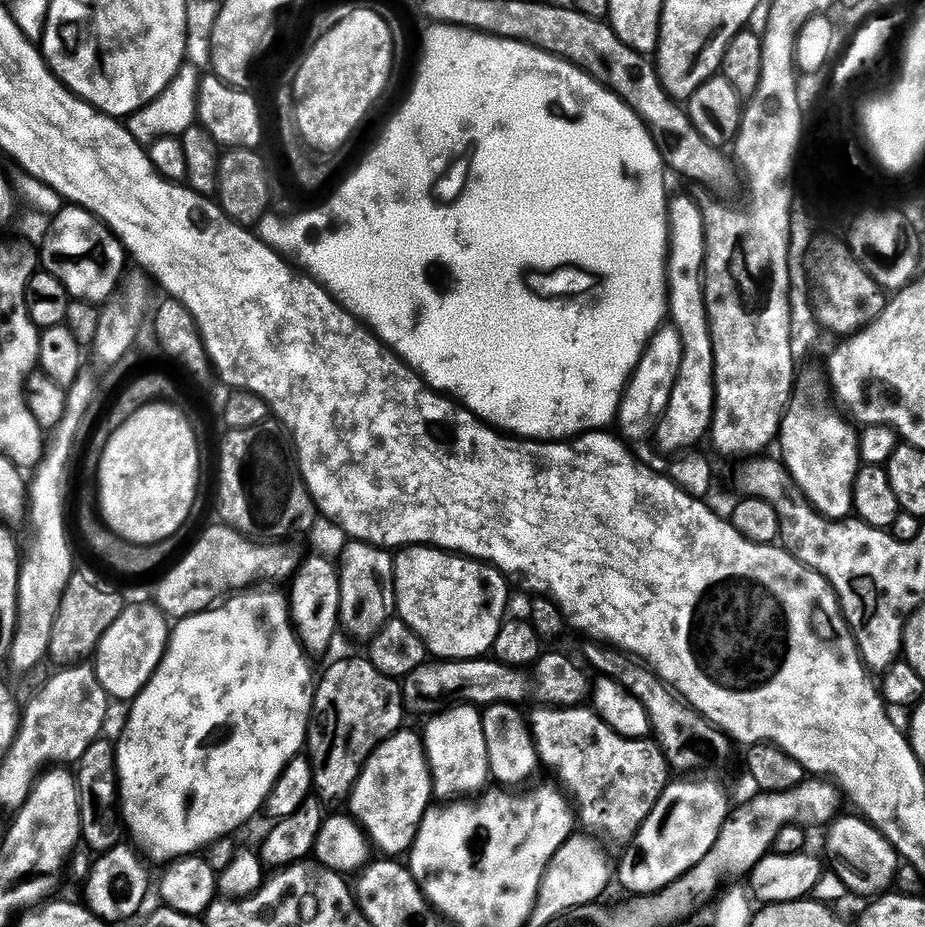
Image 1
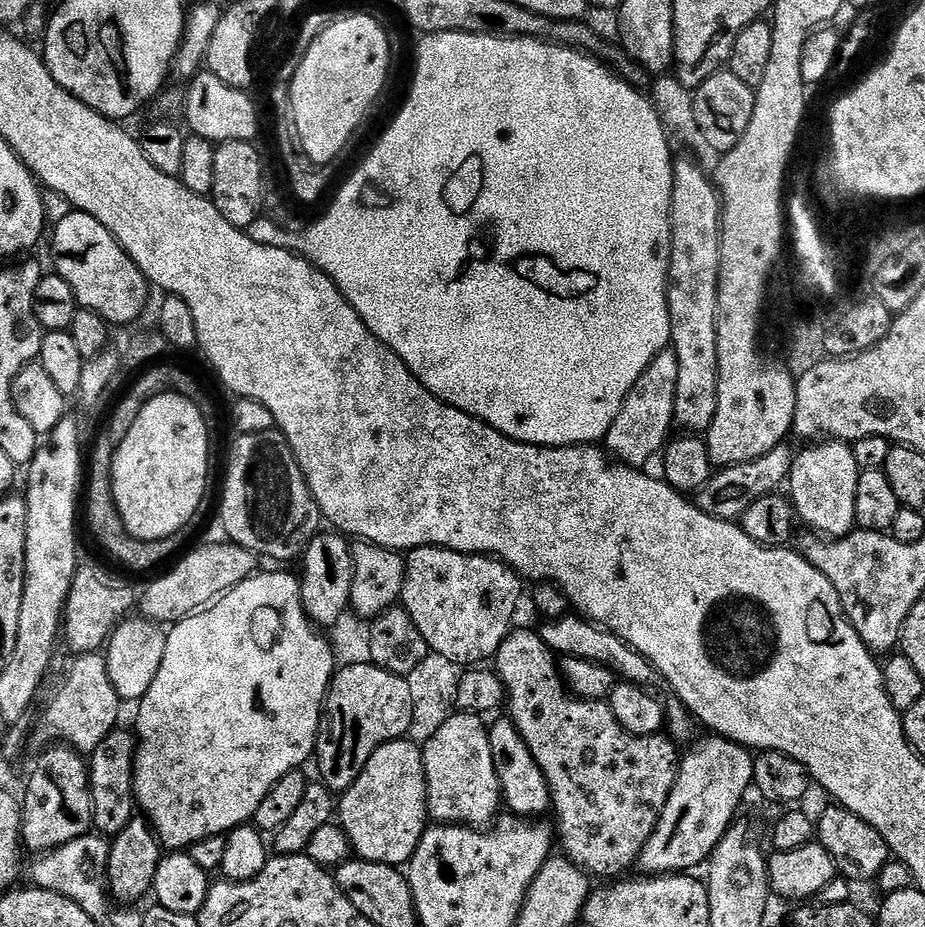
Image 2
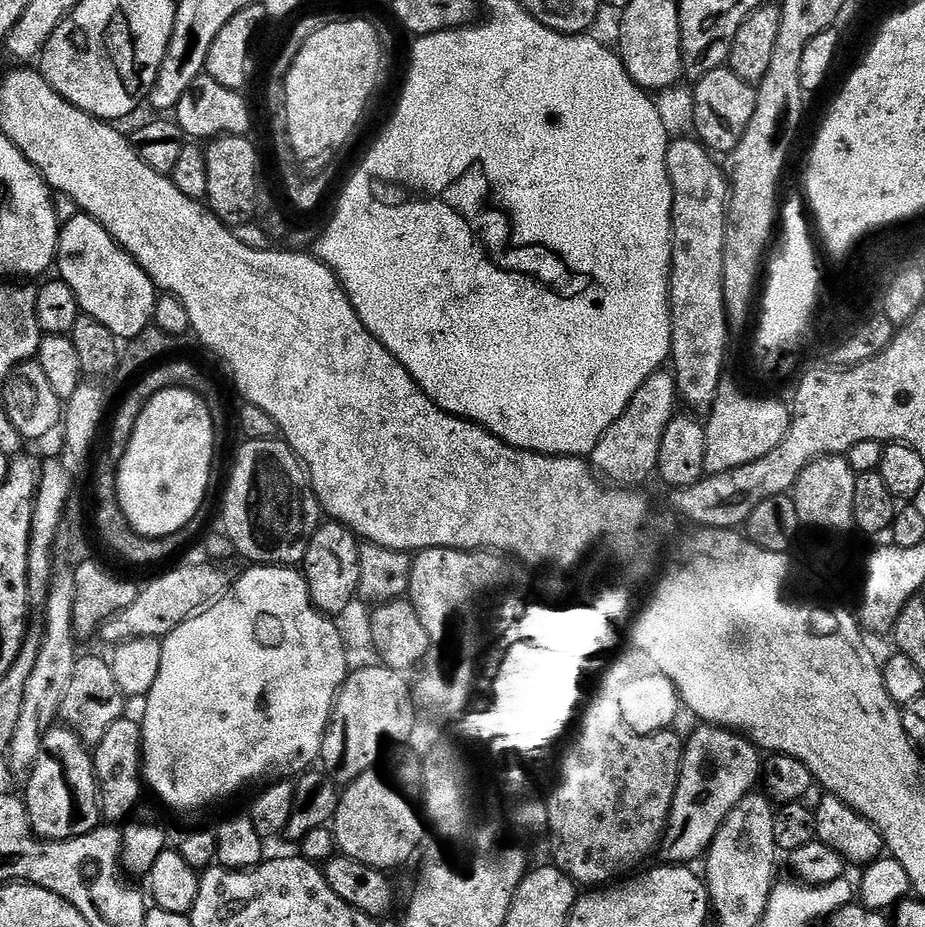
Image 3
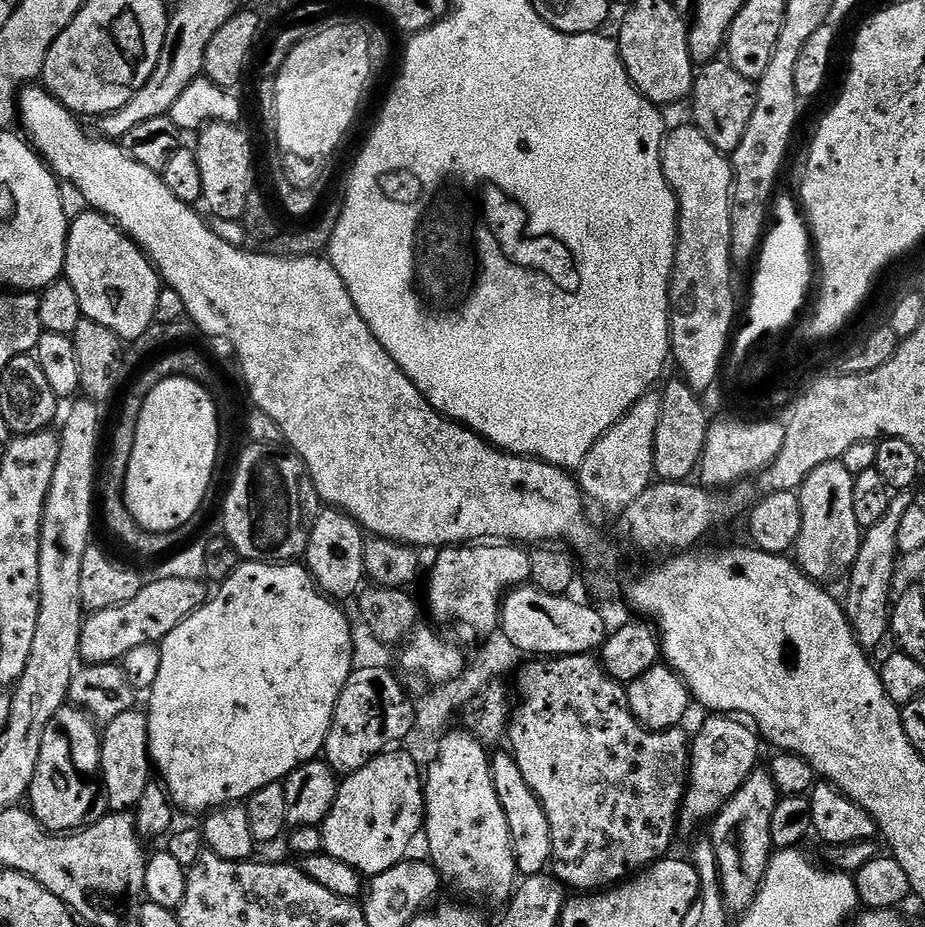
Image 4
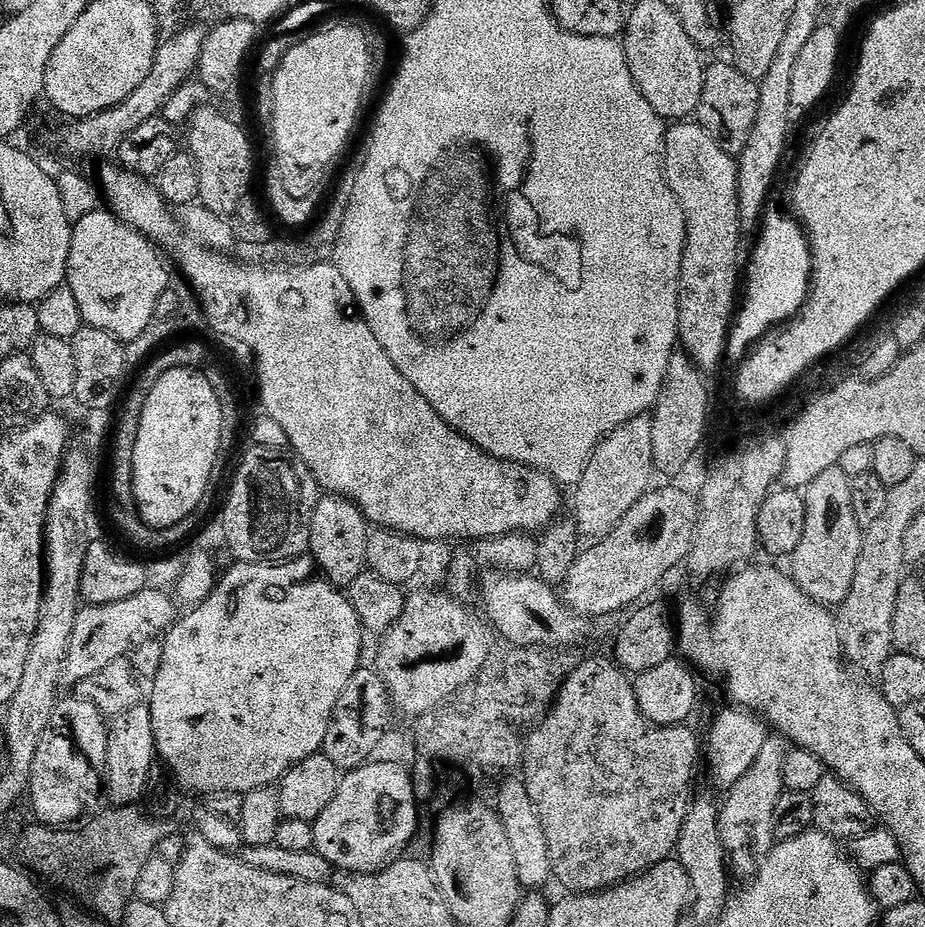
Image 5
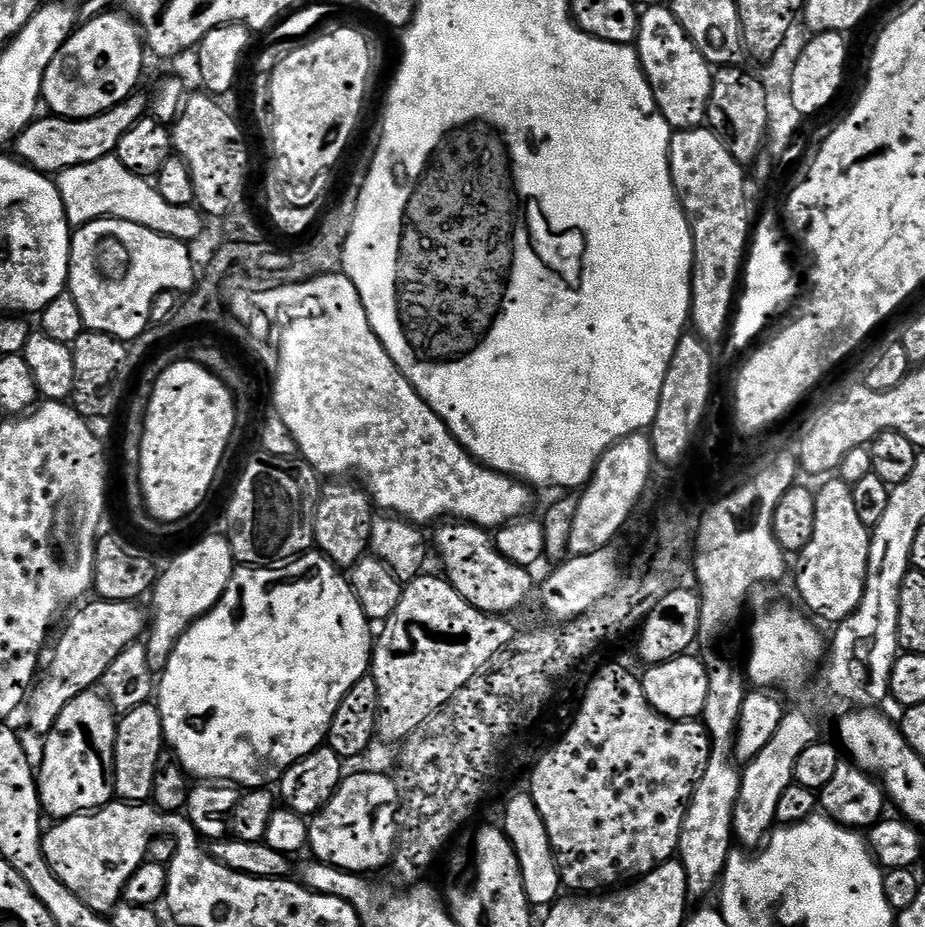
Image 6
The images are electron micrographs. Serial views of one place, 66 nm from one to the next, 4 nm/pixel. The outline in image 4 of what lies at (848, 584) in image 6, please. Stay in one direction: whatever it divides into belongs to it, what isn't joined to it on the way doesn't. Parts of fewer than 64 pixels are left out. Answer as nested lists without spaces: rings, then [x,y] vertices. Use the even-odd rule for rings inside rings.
[[[835,460],[818,466],[818,470],[811,472],[804,485],[798,489],[800,505],[802,506],[802,530],[798,534],[798,542],[794,549],[794,560],[811,580],[817,582],[828,582],[824,580],[843,581],[851,572],[854,562],[858,558],[862,529],[854,516],[854,484],[850,470],[846,470],[844,463]]]

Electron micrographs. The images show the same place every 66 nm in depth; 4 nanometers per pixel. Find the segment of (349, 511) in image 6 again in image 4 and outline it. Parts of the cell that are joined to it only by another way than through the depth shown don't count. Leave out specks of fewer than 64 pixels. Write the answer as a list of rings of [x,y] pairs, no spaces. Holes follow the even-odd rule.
[[[328,506],[323,510],[325,512],[321,511],[310,524],[306,567],[316,579],[316,587],[325,596],[337,602],[345,602],[344,600],[350,599],[352,595],[353,599],[366,584],[364,571],[366,533],[353,516],[347,516],[339,508]]]

